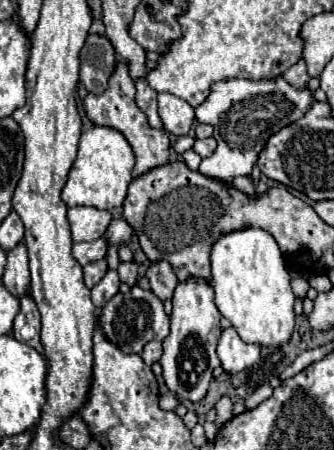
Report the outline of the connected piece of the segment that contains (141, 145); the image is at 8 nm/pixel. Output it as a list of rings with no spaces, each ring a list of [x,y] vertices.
[[[117,62],[111,78],[109,78],[109,86],[105,92],[101,94],[87,94],[87,98],[83,100],[85,106],[85,114],[89,116],[89,120],[95,126],[109,126],[119,130],[125,140],[131,144],[133,152],[135,152],[135,168],[133,168],[133,178],[143,176],[145,172],[163,166],[169,162],[169,136],[165,132],[165,128],[151,128],[147,122],[147,116],[137,108],[135,104],[135,84],[129,76],[129,68],[121,62]]]

